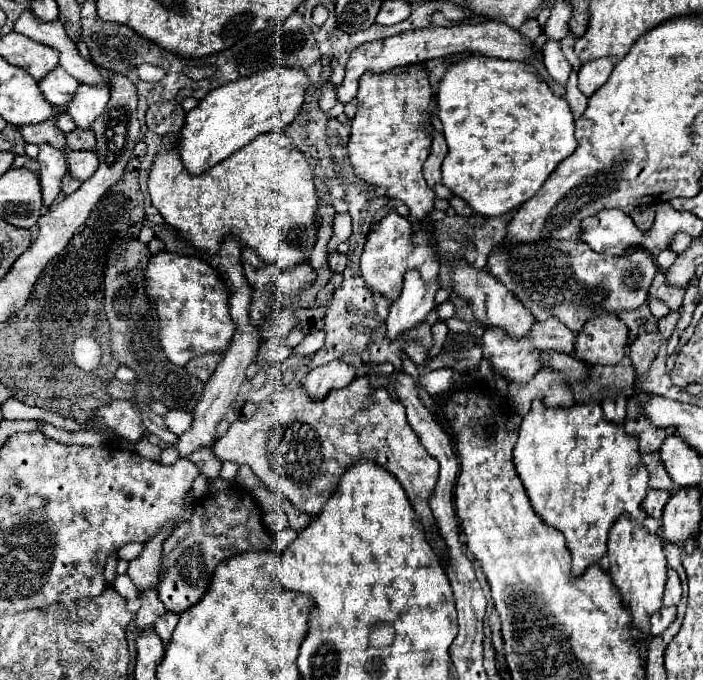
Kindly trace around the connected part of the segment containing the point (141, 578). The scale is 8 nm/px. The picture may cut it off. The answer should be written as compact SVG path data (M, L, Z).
M165 526L165 530L161 530L161 534L157 534L157 538L151 538L143 546L141 554L129 562L127 576L137 584L139 590L147 590L147 588L153 588L157 584L159 572L161 572L163 542L171 532L173 530L169 530L169 526Z

